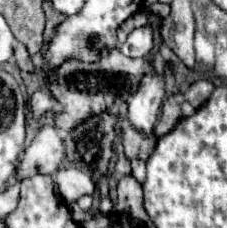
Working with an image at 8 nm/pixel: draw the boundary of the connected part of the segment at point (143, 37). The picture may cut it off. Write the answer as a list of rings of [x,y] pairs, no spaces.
[[[149,23],[133,29],[119,49],[125,57],[145,57],[153,49],[153,25]]]

